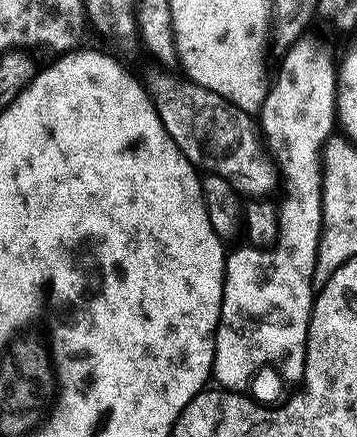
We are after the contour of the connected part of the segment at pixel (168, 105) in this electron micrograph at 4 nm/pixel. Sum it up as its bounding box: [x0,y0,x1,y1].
[147,69,279,196]

